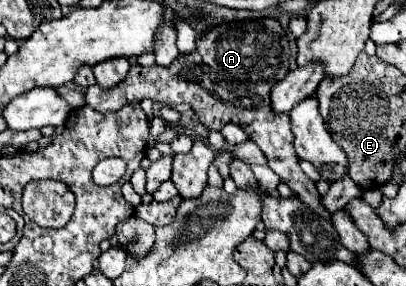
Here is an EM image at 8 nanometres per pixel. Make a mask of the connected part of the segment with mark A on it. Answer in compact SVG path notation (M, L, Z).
M276 19L238 21L214 27L210 33L198 39L198 49L190 55L178 55L168 67L134 65L126 79L110 91L92 85L84 91L86 105L94 111L118 111L132 101L152 99L162 105L188 103L198 119L208 129L222 129L226 123L240 125L248 137L260 147L268 159L268 167L294 191L294 195L306 203L312 211L330 219L330 213L320 203L320 193L314 181L300 169L298 155L294 153L294 135L288 115L276 115L270 109L270 89L276 81L286 77L296 67L296 47L290 45L288 35Z

